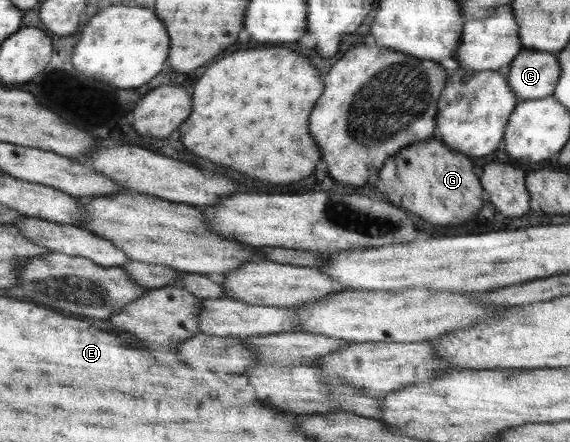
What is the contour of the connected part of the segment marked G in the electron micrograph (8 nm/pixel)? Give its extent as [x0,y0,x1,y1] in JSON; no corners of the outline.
[377,138,486,226]

